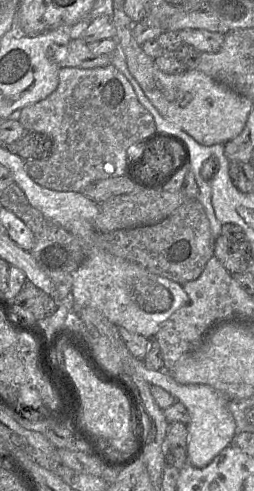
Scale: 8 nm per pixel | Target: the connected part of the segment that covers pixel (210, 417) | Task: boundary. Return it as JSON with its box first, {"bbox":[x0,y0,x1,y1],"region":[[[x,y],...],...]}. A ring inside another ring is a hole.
{"bbox":[133,357,236,467],"region":[[[133,357],[133,368],[150,385],[157,385],[171,393],[185,405],[189,414],[187,462],[194,467],[207,466],[224,448],[232,444],[236,434],[236,423],[228,409],[229,399],[221,392],[205,384],[180,384],[171,373],[147,368],[143,360]]]}

